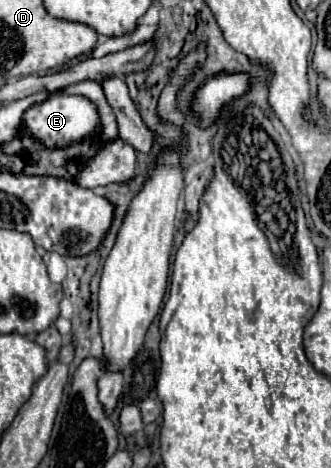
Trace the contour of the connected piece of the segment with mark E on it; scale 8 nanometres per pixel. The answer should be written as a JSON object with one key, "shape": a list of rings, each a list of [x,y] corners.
{"shape":[[[52,92],[46,96],[46,100],[36,102],[24,110],[24,114],[20,118],[20,128],[26,128],[30,132],[30,136],[46,148],[66,148],[76,142],[98,136],[102,130],[102,124],[100,124],[98,108],[86,96]]]}

